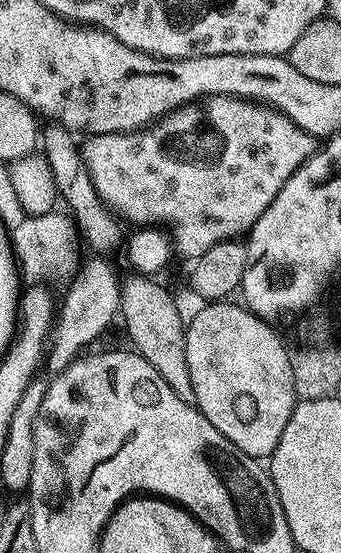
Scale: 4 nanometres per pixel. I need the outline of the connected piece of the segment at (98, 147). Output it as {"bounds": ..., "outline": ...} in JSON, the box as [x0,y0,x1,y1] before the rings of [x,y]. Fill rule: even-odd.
{"bounds":[80,97,315,259],"outline":[[[206,97],[194,104],[185,105],[182,109],[174,109],[160,121],[146,125],[144,129],[136,129],[134,133],[94,133],[86,138],[80,146],[81,158],[91,175],[91,183],[95,183],[95,191],[106,206],[126,222],[129,220],[133,227],[168,227],[176,256],[190,259],[202,257],[207,251],[211,251],[211,247],[215,247],[215,243],[232,241],[248,234],[259,215],[267,211],[275,195],[283,191],[283,183],[287,183],[287,179],[295,175],[297,168],[312,155],[315,148],[313,136],[291,123],[291,119],[287,119],[279,110],[270,109],[268,105],[258,105],[255,101],[245,101],[242,97]]]}

